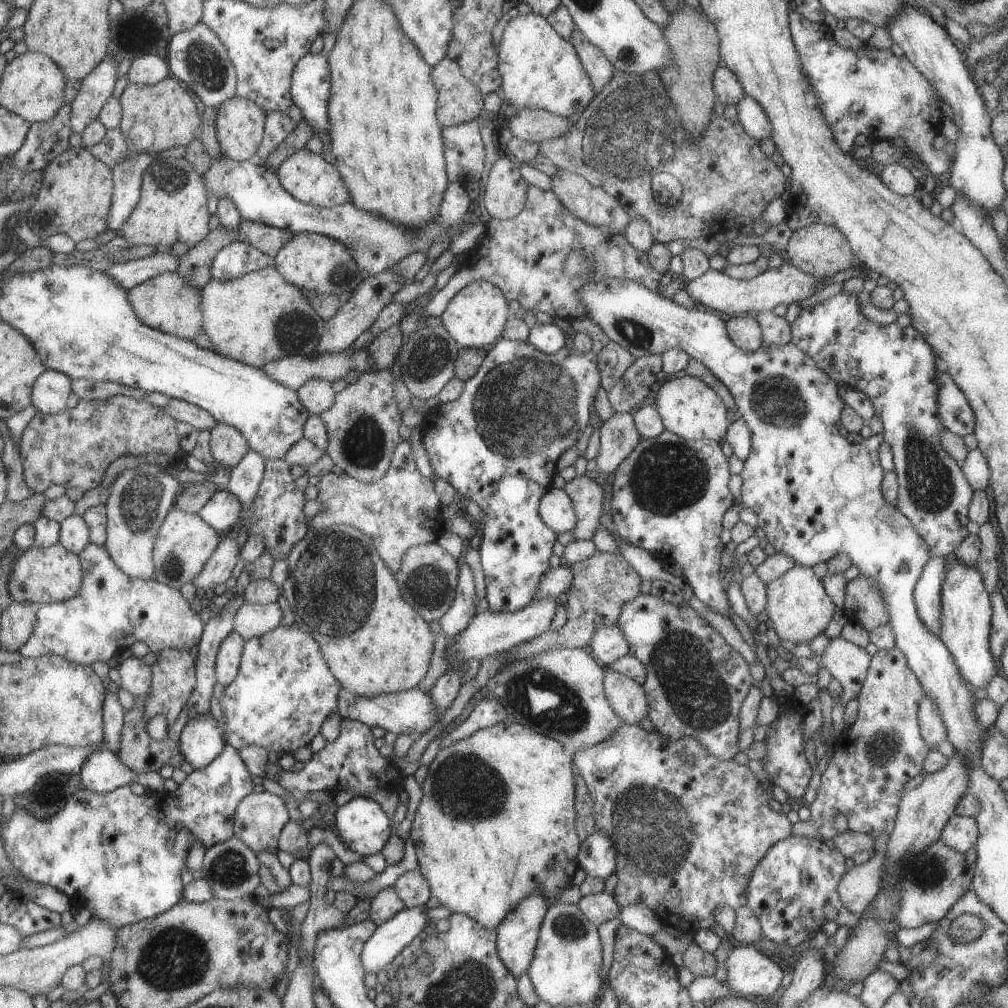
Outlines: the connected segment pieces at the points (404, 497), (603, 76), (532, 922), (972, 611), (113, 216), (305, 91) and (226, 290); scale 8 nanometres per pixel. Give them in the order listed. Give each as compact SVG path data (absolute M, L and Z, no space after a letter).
M403 440L394 451L390 468L378 482L364 482L348 473L338 475L332 471L321 476L317 484L318 497L323 511L310 521L310 527L322 530L336 524L346 524L362 530L372 538L384 564L396 574L402 566L402 557L409 548L419 544L437 542L444 531L442 504L436 494L435 484L418 472L412 456L410 442Z
M578 27L574 30L570 42L574 45L584 70L588 72L588 78L590 78L592 88L597 95L614 76L615 68L612 66L612 62L604 56L604 52L598 46L594 46L584 36L582 30Z
M540 892L530 894L530 896L524 898L518 906L512 908L512 910L508 912L508 916L498 924L496 928L498 954L502 962L506 965L506 968L516 976L516 979L522 976L522 974L526 974L528 968L530 968L532 958L534 958L542 921L548 910L550 910L550 907L554 905L554 900L548 900L548 898L546 898L544 894L540 894Z
M956 554L946 557L946 580L941 594L941 641L946 645L960 676L974 688L986 689L992 676L1000 672L999 664L990 652L990 628L993 616L991 598L986 592L984 578L977 566L966 566Z
M132 153L130 158L118 162L112 170L113 197L106 228L120 234L124 222L130 218L141 197L143 172L154 160L146 153Z
M308 53L296 62L291 78L292 100L317 134L330 134L330 89L330 69L324 54Z
M273 264L232 280L211 278L208 284L202 287L202 316L202 328L210 338L214 351L256 368L262 368L264 364L286 356L314 353L326 324L310 306L303 290L290 284Z

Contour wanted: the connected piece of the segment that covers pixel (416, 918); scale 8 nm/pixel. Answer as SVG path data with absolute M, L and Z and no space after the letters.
M418 906L401 910L396 916L377 925L374 934L362 949L362 966L366 973L378 974L392 964L405 946L408 946L420 934L429 920L428 907Z

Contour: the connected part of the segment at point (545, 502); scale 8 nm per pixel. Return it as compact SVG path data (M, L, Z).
M550 488L540 500L539 514L544 524L557 535L576 528L576 522L578 522L576 510L565 489Z

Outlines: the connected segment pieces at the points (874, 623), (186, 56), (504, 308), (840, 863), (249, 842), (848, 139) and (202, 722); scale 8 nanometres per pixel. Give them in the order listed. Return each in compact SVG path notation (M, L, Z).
M859 575L847 582L845 599L846 608L843 610L850 616L850 621L860 622L866 630L871 631L890 622L890 614L884 606L886 602L882 600L874 580Z
M200 21L190 30L172 35L168 48L170 76L181 80L194 94L200 96L206 107L218 107L225 100L237 95L237 72L228 56L228 50L204 22Z
M474 280L454 294L441 320L461 347L489 349L502 338L506 321L510 317L508 310L508 299L500 288L486 280Z
M790 835L778 841L756 864L746 888L746 906L756 914L762 934L792 948L804 947L824 923L834 920L839 926L852 929L860 917L850 914L842 904L838 885L846 874L845 856L817 836Z
M268 791L252 792L247 794L238 804L236 814L234 814L234 834L254 852L269 852L277 854L278 839L286 823L290 820L290 815L284 799Z
M790 11L790 30L792 42L800 54L802 72L806 74L810 88L814 90L822 114L828 122L828 126L834 132L834 140L840 150L852 151L856 147L857 139L865 137L872 143L880 140L893 141L894 138L902 138L906 142L905 149L914 152L920 158L920 166L926 168L926 173L935 178L949 175L952 170L953 159L944 150L937 150L932 145L934 138L942 129L944 114L938 101L942 101L940 94L936 94L934 86L928 82L926 76L922 76L916 66L905 56L898 57L888 50L878 50L868 47L866 44L858 50L845 49L838 45L834 39L832 22L811 22L797 11Z
M209 711L189 718L185 724L178 742L184 761L190 762L194 769L206 768L226 748L217 723Z

